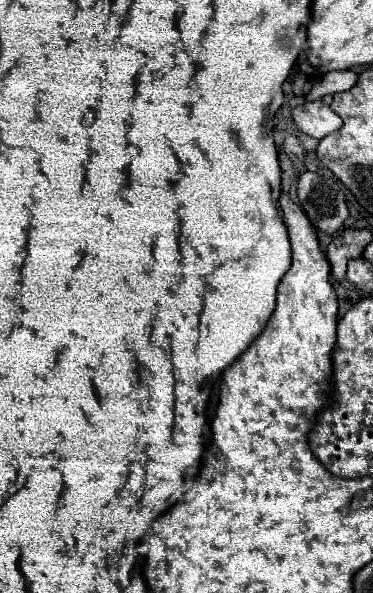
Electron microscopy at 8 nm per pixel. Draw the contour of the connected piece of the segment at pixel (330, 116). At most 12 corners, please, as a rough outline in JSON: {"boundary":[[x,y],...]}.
{"boundary":[[323,101],[293,109],[303,133],[323,139],[343,125],[341,117]]}

